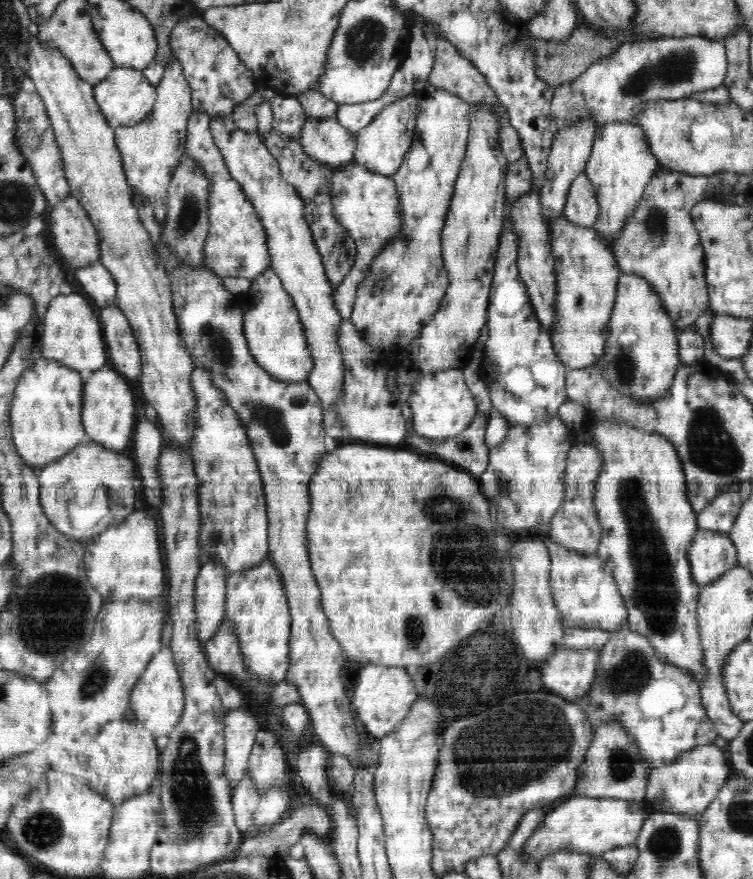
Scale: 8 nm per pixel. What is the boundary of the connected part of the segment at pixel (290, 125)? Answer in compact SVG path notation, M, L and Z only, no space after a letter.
M276 94L269 100L273 114L273 129L283 136L295 138L308 120L302 103L295 96Z

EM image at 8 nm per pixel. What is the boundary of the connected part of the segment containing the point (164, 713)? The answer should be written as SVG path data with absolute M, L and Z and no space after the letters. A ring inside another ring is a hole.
M162 647L152 657L137 680L130 694L130 710L138 720L146 724L154 736L168 736L179 723L184 708L184 687L180 681L172 649Z

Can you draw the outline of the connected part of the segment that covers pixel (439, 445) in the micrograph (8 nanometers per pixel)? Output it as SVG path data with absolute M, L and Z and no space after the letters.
M478 413L464 432L451 439L424 440L424 436L416 436L416 452L432 454L430 458L468 471L479 480L489 463L489 448L485 443L488 419Z

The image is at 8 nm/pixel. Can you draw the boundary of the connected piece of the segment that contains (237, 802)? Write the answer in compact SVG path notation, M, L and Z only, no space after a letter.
M244 775L233 790L232 806L234 820L242 833L249 831L254 825L254 813L256 812L260 793L254 785L254 779L250 775Z

